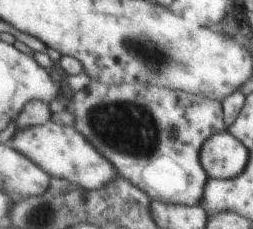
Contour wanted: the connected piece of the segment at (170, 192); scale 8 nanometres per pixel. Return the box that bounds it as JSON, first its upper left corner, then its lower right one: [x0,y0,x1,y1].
[70,81,227,206]

